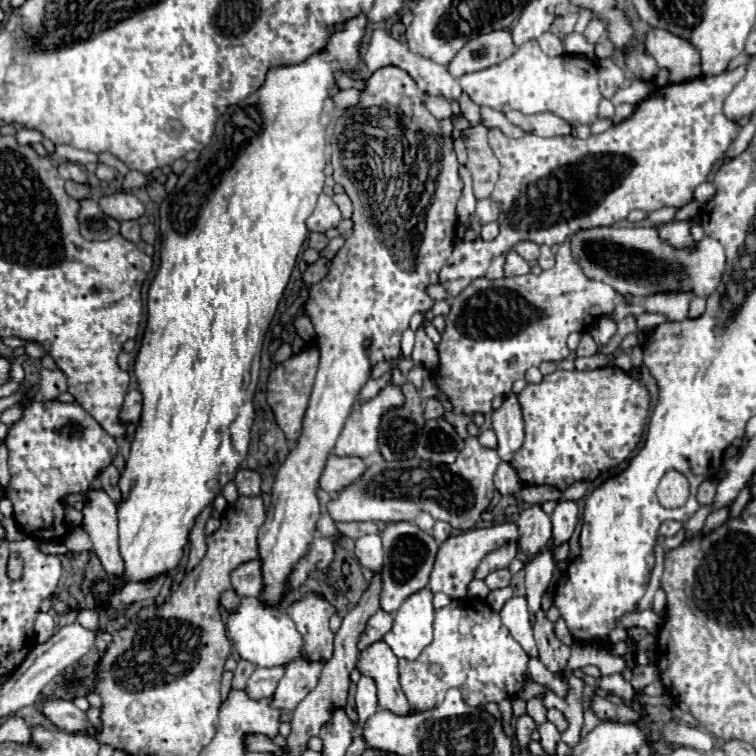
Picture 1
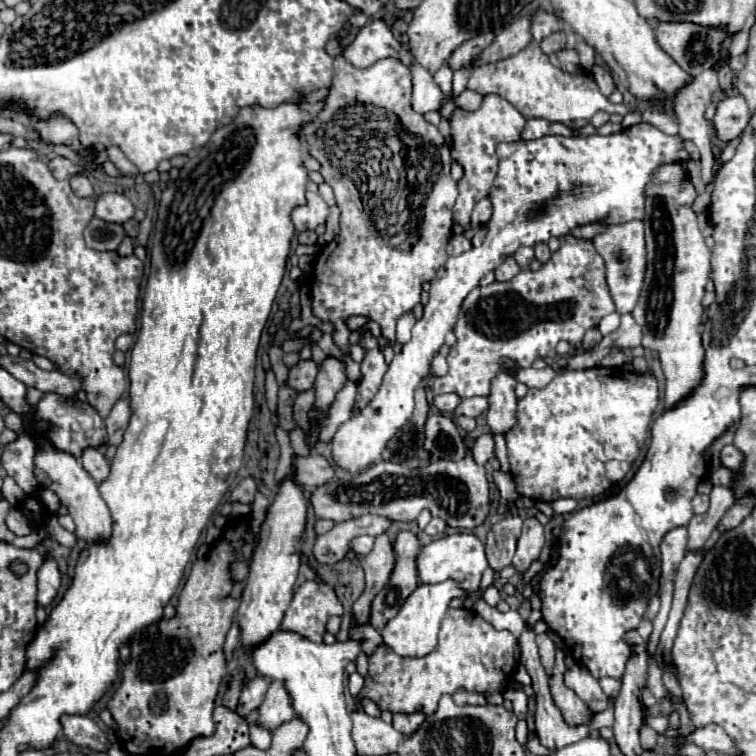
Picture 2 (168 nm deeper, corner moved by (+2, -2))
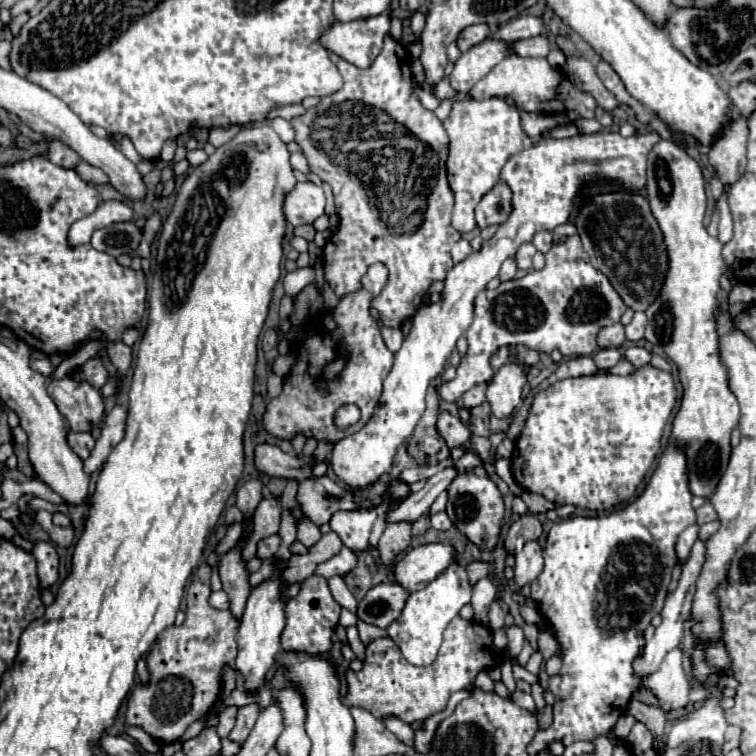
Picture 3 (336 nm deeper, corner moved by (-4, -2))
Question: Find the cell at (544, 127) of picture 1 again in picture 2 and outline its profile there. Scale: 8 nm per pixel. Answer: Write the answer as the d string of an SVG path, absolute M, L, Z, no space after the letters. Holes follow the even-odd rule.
M488 94L484 96L484 102L476 112L466 112L462 108L456 108L450 120L450 128L452 128L452 140L454 140L452 158L464 166L464 178L458 182L460 196L456 200L452 214L454 214L454 222L458 222L460 226L468 226L474 204L488 196L488 190L494 182L494 176L498 170L494 148L498 142L512 142L520 138L522 114L516 108L512 108L508 100L496 94Z

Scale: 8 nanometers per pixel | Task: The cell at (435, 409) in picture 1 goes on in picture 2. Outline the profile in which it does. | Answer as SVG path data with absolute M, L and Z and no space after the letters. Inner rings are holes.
M440 394L434 398L434 406L442 412L442 414L452 414L456 404L458 404L458 396L456 394Z

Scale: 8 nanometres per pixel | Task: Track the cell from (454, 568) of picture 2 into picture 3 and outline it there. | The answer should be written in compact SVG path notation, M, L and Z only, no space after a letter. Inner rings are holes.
M424 544L418 548L412 548L400 562L394 564L392 570L392 582L400 584L406 592L416 592L420 588L424 588L426 584L430 584L442 570L446 570L450 564L454 564L454 548L446 546L446 544Z

